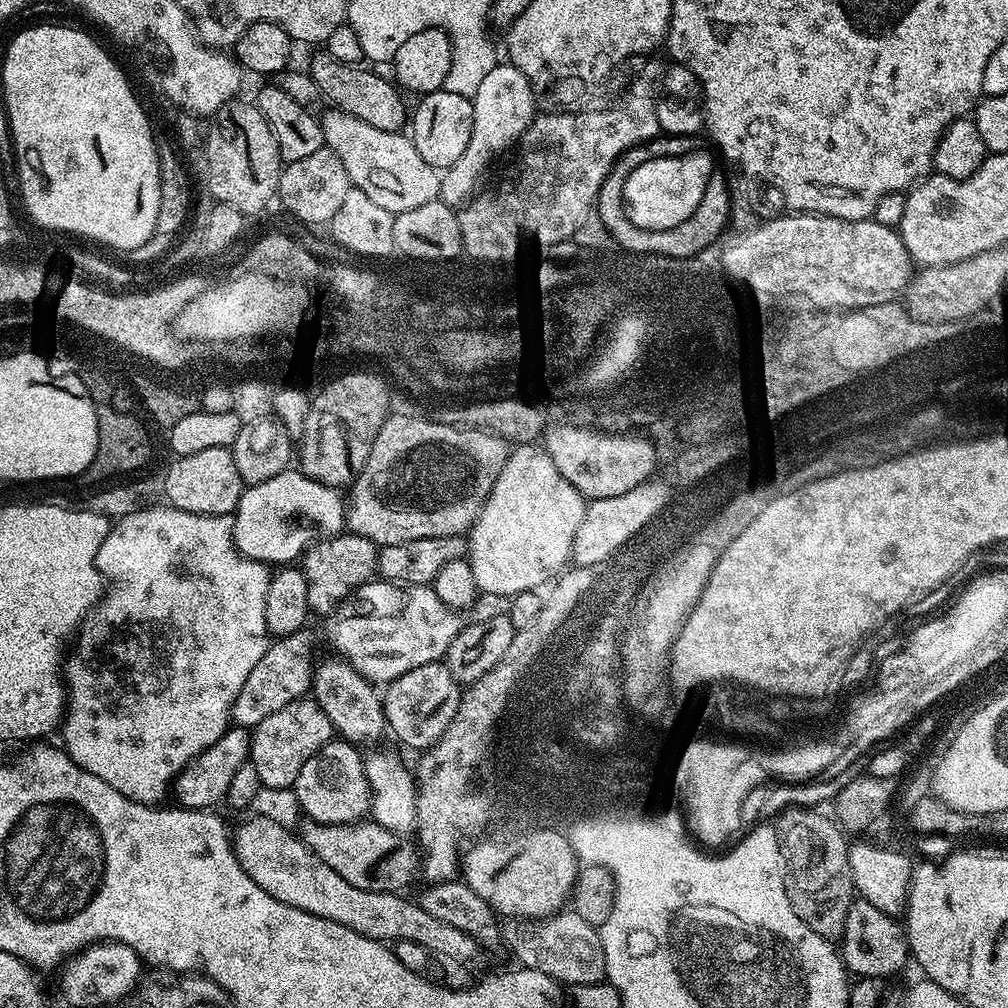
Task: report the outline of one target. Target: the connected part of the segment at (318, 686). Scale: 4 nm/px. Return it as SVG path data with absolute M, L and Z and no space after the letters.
M339 658L324 660L315 665L312 673L311 695L317 706L325 712L333 729L344 740L357 746L372 744L380 735L385 735L384 702L381 693L372 681L366 679L354 666Z

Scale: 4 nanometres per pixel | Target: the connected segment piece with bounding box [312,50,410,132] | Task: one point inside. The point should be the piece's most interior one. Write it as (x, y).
(356, 90)

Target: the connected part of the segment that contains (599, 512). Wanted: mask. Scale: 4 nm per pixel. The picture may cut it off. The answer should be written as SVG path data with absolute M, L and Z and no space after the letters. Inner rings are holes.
M638 485L624 495L591 501L584 509L584 517L578 526L578 534L574 534L571 563L581 568L592 568L603 560L615 557L617 545L621 544L621 540L627 539L627 536L636 531L640 524L648 520L648 517L660 508L664 498L664 488L642 488Z

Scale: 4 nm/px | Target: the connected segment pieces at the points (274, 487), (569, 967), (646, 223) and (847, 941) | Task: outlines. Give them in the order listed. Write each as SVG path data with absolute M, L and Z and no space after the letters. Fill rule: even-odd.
M287 470L280 474L275 474L274 478L269 478L266 482L258 482L257 484L249 484L244 489L244 493L240 495L240 507L234 513L234 535L236 538L236 549L240 551L246 558L251 560L259 560L260 563L269 566L288 566L293 562L299 561L304 553L316 543L317 540L328 540L331 536L341 535L346 528L346 500L342 495L341 489L331 488L322 482L314 482L314 478L304 475L299 470Z
M571 908L542 920L507 919L501 925L501 941L516 956L519 965L536 969L565 987L598 984L605 979L605 954L599 931L582 922Z
M699 150L683 156L665 154L642 161L622 183L624 209L630 222L646 230L670 230L678 226L678 222L686 222L690 214L698 210L698 202L702 202L702 194L706 194L706 182L713 171L711 158Z
M853 899L842 937L842 959L844 967L856 978L889 978L895 972L902 971L904 963L909 963L910 953L908 938L901 921L897 917L887 916L885 912L878 910L878 906L870 906L870 902Z

